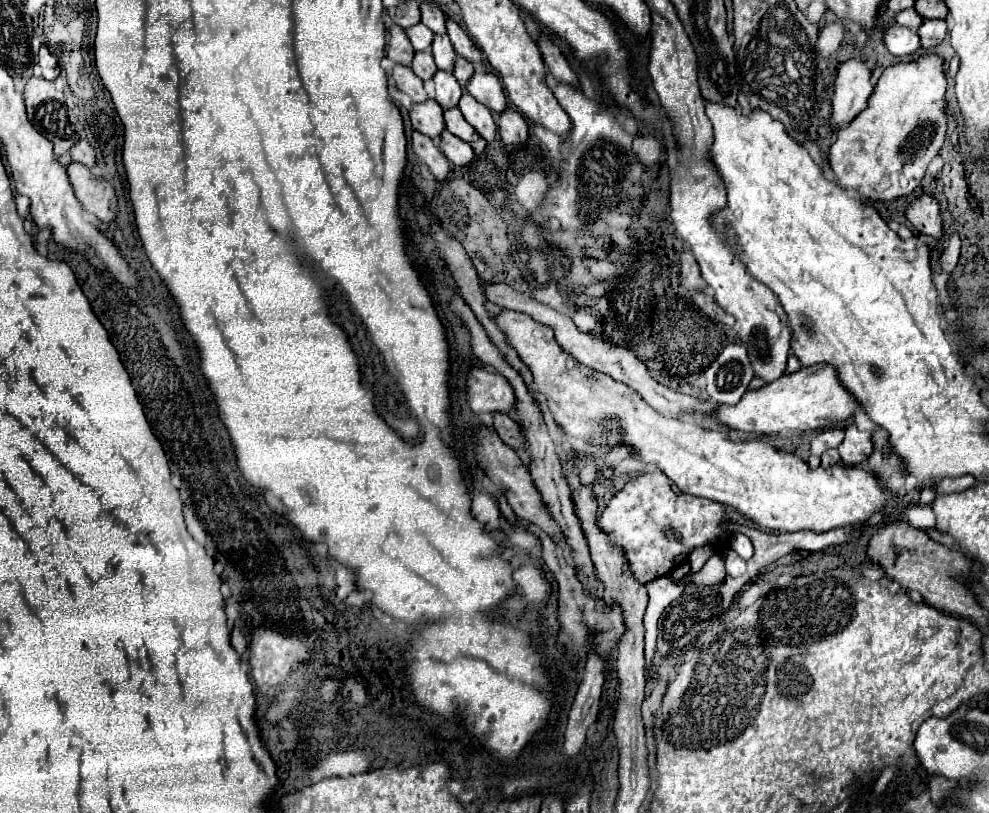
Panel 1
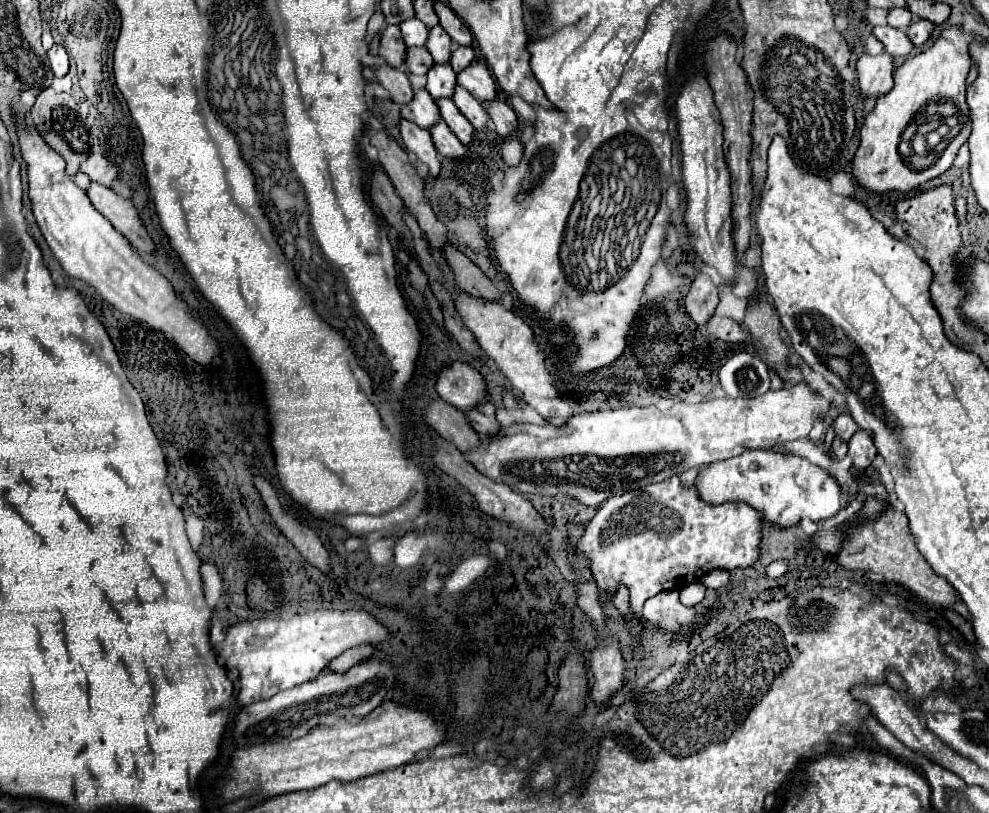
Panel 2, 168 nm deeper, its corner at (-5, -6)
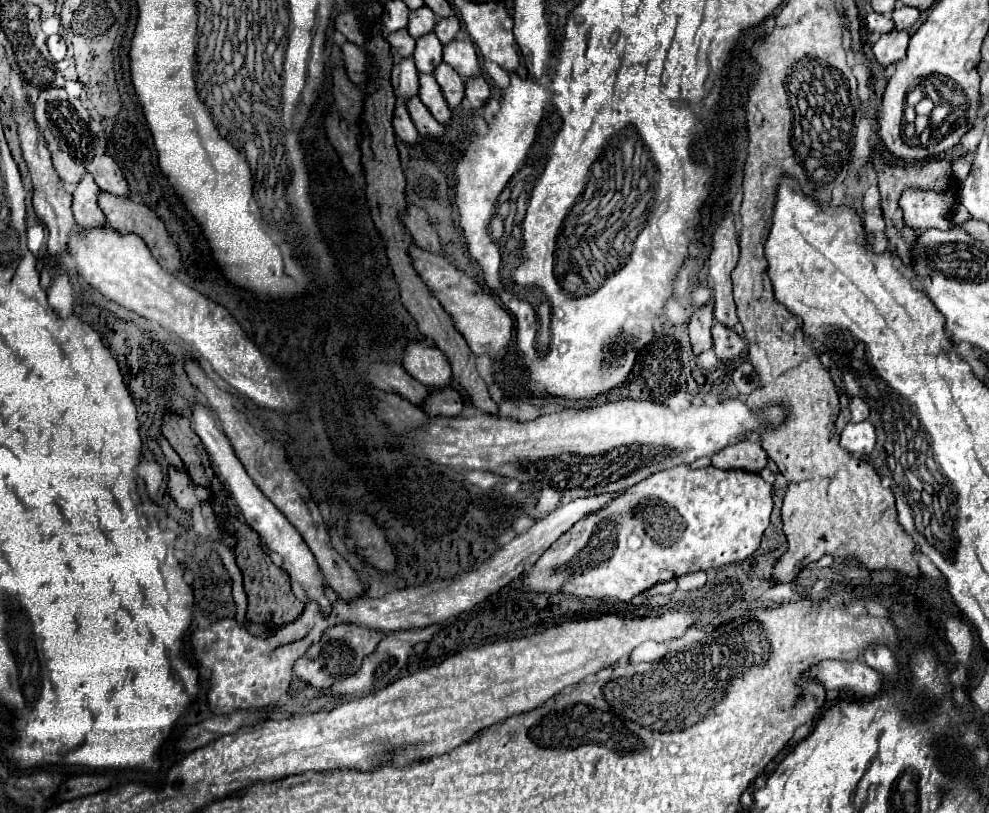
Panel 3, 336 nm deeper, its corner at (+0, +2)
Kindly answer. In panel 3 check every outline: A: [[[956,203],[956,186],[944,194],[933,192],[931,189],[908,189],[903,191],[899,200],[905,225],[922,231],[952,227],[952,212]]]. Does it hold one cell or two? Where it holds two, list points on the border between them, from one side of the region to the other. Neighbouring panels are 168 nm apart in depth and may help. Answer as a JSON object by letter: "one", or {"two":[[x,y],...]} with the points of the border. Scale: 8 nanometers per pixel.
{"A":"one"}

